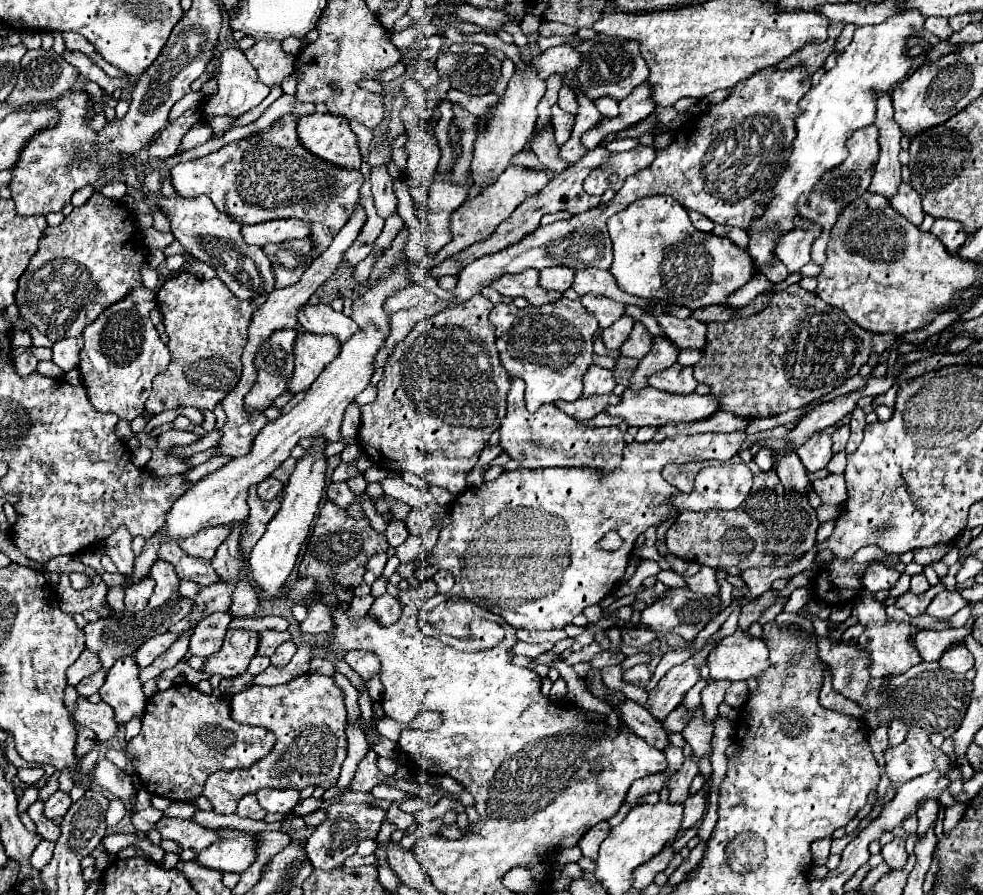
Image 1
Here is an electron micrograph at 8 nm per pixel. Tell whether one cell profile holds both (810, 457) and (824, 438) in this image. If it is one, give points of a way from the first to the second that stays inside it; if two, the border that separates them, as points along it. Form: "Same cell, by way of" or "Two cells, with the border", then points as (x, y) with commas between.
Same cell, by way of (822, 452)

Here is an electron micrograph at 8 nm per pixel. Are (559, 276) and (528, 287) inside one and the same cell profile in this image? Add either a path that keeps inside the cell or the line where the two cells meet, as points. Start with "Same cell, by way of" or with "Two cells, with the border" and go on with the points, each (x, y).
Two cells, with the border (540, 272), (540, 276), (538, 276), (539, 285), (543, 289), (558, 291), (562, 294)

